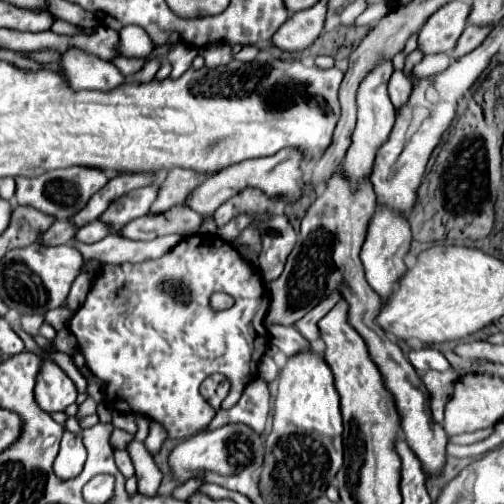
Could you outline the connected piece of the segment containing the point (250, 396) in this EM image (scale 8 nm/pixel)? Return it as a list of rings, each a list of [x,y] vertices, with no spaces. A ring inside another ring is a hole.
[[[255,377],[255,381],[247,383],[247,389],[243,391],[241,399],[231,409],[227,411],[221,409],[207,429],[215,429],[227,423],[245,423],[257,433],[263,433],[269,409],[271,409],[271,395],[267,383],[261,377]]]

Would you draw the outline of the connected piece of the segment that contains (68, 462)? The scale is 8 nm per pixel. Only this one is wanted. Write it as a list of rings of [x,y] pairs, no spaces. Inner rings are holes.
[[[65,431],[59,455],[57,455],[55,463],[53,463],[55,475],[59,479],[63,479],[63,481],[77,477],[83,471],[85,457],[87,457],[87,453],[85,453],[85,447],[81,443],[81,437],[71,433],[71,431]]]

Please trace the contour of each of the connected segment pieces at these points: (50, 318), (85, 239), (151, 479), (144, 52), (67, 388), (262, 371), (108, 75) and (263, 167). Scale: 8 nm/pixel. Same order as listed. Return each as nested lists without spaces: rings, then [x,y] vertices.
[[[59,307],[59,309],[47,311],[47,313],[45,313],[45,321],[47,321],[55,331],[59,331],[59,329],[63,329],[63,327],[69,323],[71,315],[73,315],[73,313],[71,313],[67,307]]]
[[[91,221],[91,223],[87,223],[87,225],[83,225],[83,227],[77,229],[73,241],[79,241],[79,243],[97,243],[107,233],[109,233],[107,225],[103,225],[101,221]]]
[[[131,439],[127,443],[127,453],[131,455],[131,461],[135,465],[135,477],[137,477],[137,491],[145,497],[153,497],[161,483],[161,471],[155,465],[153,457],[147,453],[141,441]]]
[[[127,25],[119,31],[119,55],[121,57],[135,57],[135,59],[147,59],[149,53],[155,49],[153,41],[147,37],[147,33],[137,25]]]
[[[51,357],[43,359],[41,371],[37,373],[35,399],[39,401],[39,407],[47,413],[63,411],[77,399],[77,389],[73,381]]]
[[[263,357],[261,363],[259,363],[259,375],[265,379],[265,381],[273,381],[277,377],[277,365],[271,357]]]
[[[69,49],[67,53],[63,53],[61,65],[67,73],[73,91],[83,91],[83,89],[111,91],[127,81],[113,63],[103,61],[79,49]]]
[[[281,149],[279,153],[271,155],[271,157],[259,157],[259,159],[247,159],[235,165],[229,165],[227,169],[221,169],[217,175],[209,177],[203,185],[199,185],[187,199],[187,207],[197,211],[199,215],[203,215],[205,223],[201,233],[211,233],[215,235],[217,225],[213,221],[213,213],[219,205],[223,205],[227,199],[231,199],[233,195],[237,195],[241,189],[245,187],[253,187],[263,191],[269,199],[275,199],[281,205],[295,205],[301,195],[303,195],[303,171],[301,171],[301,161],[303,161],[303,153],[299,153],[299,149]]]

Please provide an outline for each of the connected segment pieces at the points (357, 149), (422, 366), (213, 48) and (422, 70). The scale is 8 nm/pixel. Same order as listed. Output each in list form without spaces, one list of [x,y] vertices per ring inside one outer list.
[[[381,59],[375,67],[377,69],[373,69],[371,75],[367,75],[357,89],[357,109],[359,109],[357,127],[353,131],[353,137],[351,137],[353,143],[351,143],[351,147],[345,155],[345,161],[343,161],[343,171],[353,181],[359,181],[361,177],[371,175],[375,153],[387,141],[387,137],[393,129],[393,123],[395,123],[395,107],[391,105],[391,99],[389,99],[389,93],[387,93],[387,81],[391,79],[393,63],[387,61],[387,59]]]
[[[419,349],[409,353],[409,361],[417,371],[447,371],[451,365],[449,361],[435,349]]]
[[[207,45],[207,47],[201,47],[199,53],[203,55],[207,69],[227,65],[227,61],[231,61],[231,57],[233,57],[229,45]]]
[[[435,53],[435,55],[425,55],[423,61],[415,67],[415,73],[423,79],[423,77],[431,77],[443,69],[447,69],[447,65],[451,63],[451,57],[447,53]]]

